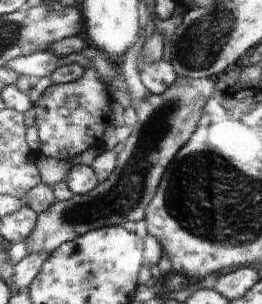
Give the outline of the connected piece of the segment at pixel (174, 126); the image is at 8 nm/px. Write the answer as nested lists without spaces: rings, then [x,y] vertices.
[[[177,76],[162,94],[151,93],[146,100],[134,104],[138,123],[133,126],[124,149],[117,154],[117,165],[112,174],[106,180],[100,180],[92,192],[73,196],[70,200],[57,200],[48,210],[41,212],[36,227],[26,238],[29,252],[52,254],[65,242],[73,241],[92,230],[122,225],[128,220],[142,221],[150,200],[154,198],[152,193],[156,192],[168,164],[194,134],[202,116],[202,108],[210,98],[214,98],[214,93],[217,93],[214,79]]]

